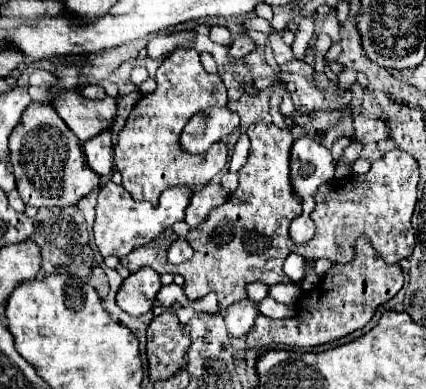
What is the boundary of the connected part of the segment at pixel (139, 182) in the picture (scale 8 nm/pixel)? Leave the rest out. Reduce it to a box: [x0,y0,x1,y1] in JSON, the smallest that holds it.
[114,49,228,203]

